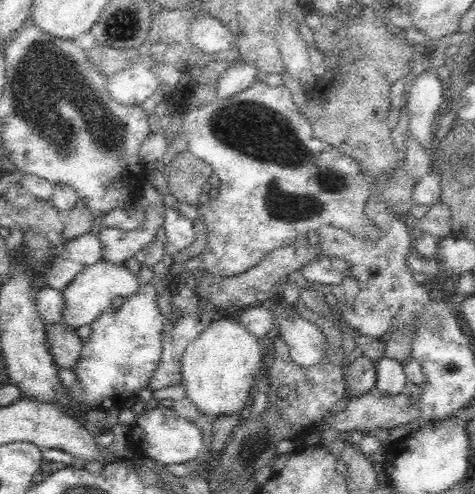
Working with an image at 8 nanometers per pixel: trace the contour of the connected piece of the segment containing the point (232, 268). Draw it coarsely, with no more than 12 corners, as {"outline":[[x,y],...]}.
{"outline":[[284,81],[181,114],[220,180],[185,262],[229,279],[322,224],[379,236],[376,178]]}

